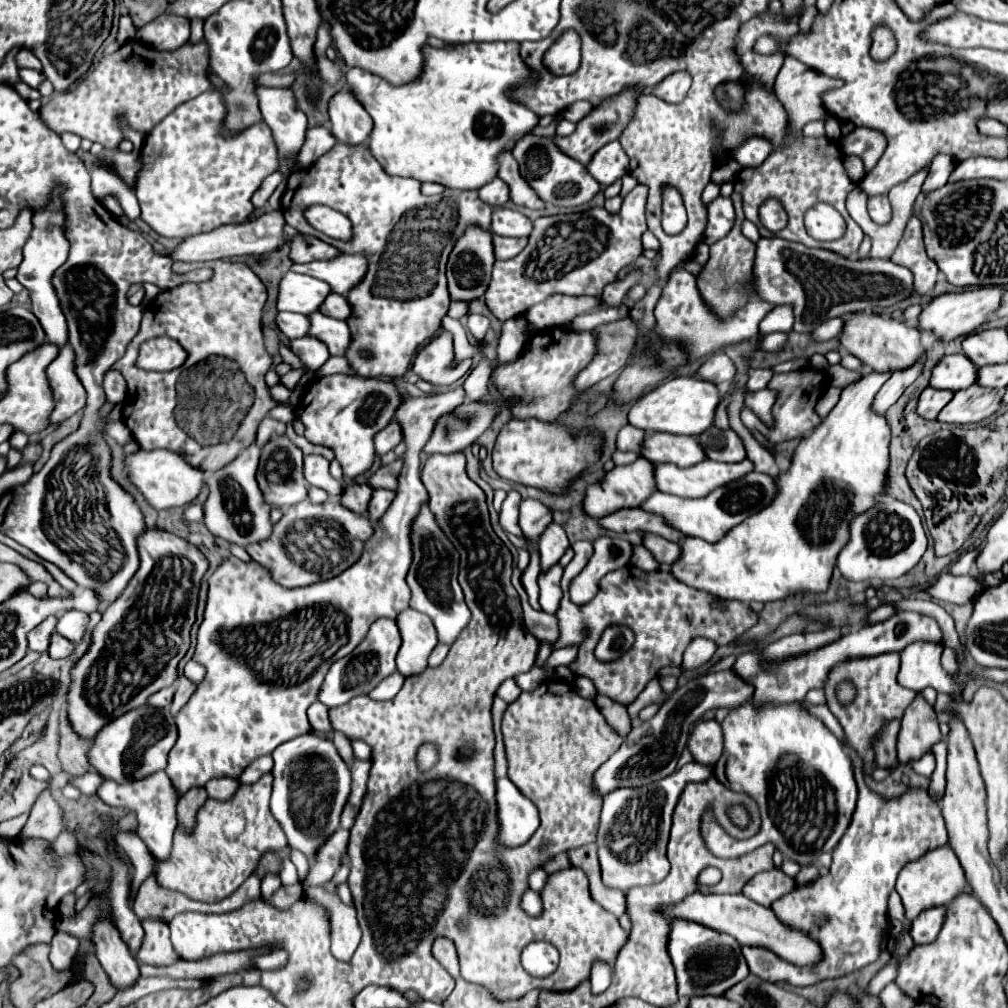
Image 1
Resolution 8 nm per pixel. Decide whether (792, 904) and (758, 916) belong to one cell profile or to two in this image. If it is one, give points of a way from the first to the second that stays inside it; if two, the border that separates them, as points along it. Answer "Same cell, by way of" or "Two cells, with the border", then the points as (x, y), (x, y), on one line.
Two cells, with the border (822, 950), (820, 945), (815, 940), (812, 940), (809, 933), (782, 924), (770, 907)

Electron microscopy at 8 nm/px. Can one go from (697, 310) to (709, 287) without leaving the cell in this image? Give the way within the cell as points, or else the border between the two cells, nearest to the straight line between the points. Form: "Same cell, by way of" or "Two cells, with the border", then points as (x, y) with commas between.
Two cells, with the border (696, 278), (700, 296), (711, 307), (715, 315), (723, 318), (729, 317), (730, 314), (735, 313), (737, 309), (742, 309), (744, 306)

